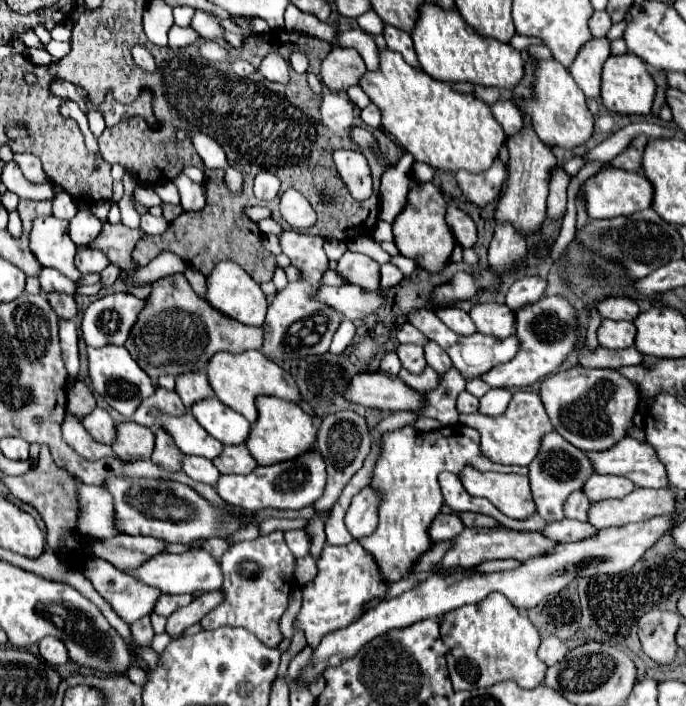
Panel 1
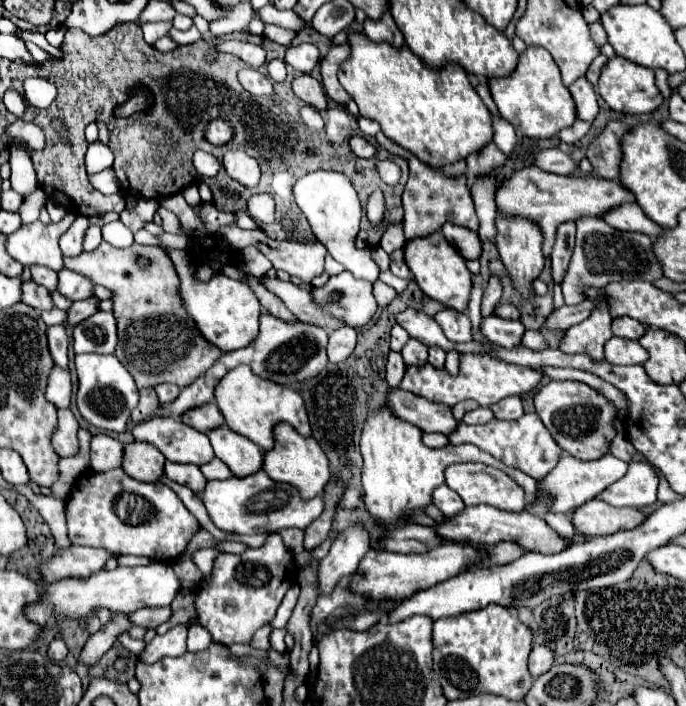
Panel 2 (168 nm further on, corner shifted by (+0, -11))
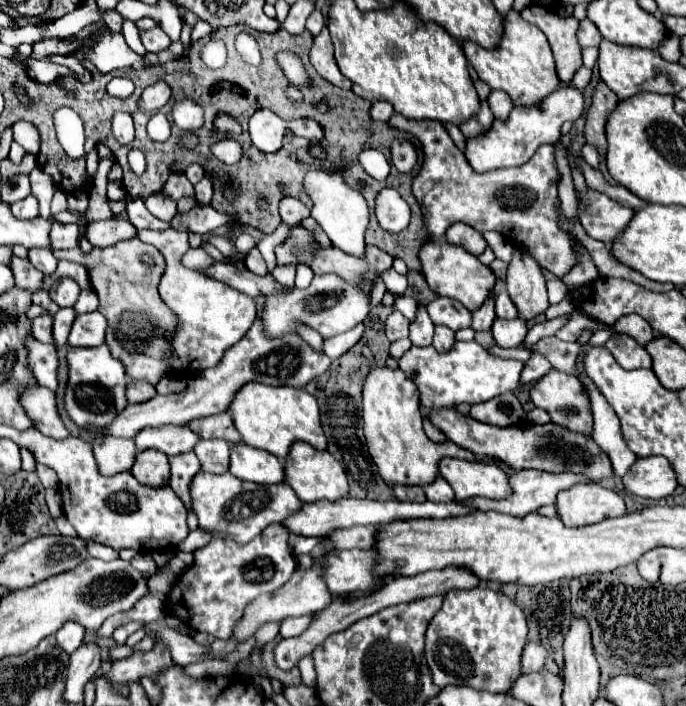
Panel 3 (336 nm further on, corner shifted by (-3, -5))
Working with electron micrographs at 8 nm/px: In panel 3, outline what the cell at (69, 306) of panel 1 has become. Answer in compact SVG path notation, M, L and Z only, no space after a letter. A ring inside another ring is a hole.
M12 258L12 272L14 272L14 278L16 278L16 288L22 288L22 290L30 290L32 294L38 292L44 284L44 276L40 274L40 270L36 270L28 260L22 260L22 258Z

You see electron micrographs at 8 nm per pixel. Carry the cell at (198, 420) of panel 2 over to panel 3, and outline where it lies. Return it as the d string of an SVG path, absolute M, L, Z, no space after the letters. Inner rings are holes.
M230 412L224 414L212 414L208 418L196 418L188 424L198 436L210 440L210 438L222 438L226 442L240 442L240 432L236 430Z

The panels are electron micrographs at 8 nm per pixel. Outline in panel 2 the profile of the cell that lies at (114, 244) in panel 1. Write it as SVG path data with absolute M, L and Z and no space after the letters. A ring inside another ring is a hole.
M101 242L93 252L83 252L75 258L65 258L67 270L83 274L93 284L101 284L113 292L113 314L117 320L115 356L125 364L137 388L153 388L163 382L189 386L197 376L205 374L221 356L207 340L201 340L193 320L179 302L179 278L167 252L153 246L133 244L133 248L113 248ZM137 256L147 256L149 266L139 268Z

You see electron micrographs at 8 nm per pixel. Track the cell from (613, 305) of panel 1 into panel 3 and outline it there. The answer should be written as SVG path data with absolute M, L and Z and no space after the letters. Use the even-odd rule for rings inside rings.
M628 314L628 316L620 318L620 320L616 320L614 330L616 330L618 334L628 334L628 336L632 336L640 346L646 346L646 342L654 338L652 328L650 328L648 322L644 322L644 318L640 318L638 314Z

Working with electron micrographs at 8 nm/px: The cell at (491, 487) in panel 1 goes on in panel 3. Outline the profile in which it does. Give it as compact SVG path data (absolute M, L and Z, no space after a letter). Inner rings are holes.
M444 458L438 466L440 476L454 488L456 500L466 500L472 496L502 500L512 496L508 474L496 464Z

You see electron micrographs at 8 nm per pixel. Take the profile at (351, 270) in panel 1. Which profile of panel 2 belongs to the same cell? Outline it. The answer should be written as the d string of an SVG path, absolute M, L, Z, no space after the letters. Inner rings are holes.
M351 272L331 276L323 286L313 288L311 296L327 314L351 328L371 322L377 310L371 282L359 280Z

